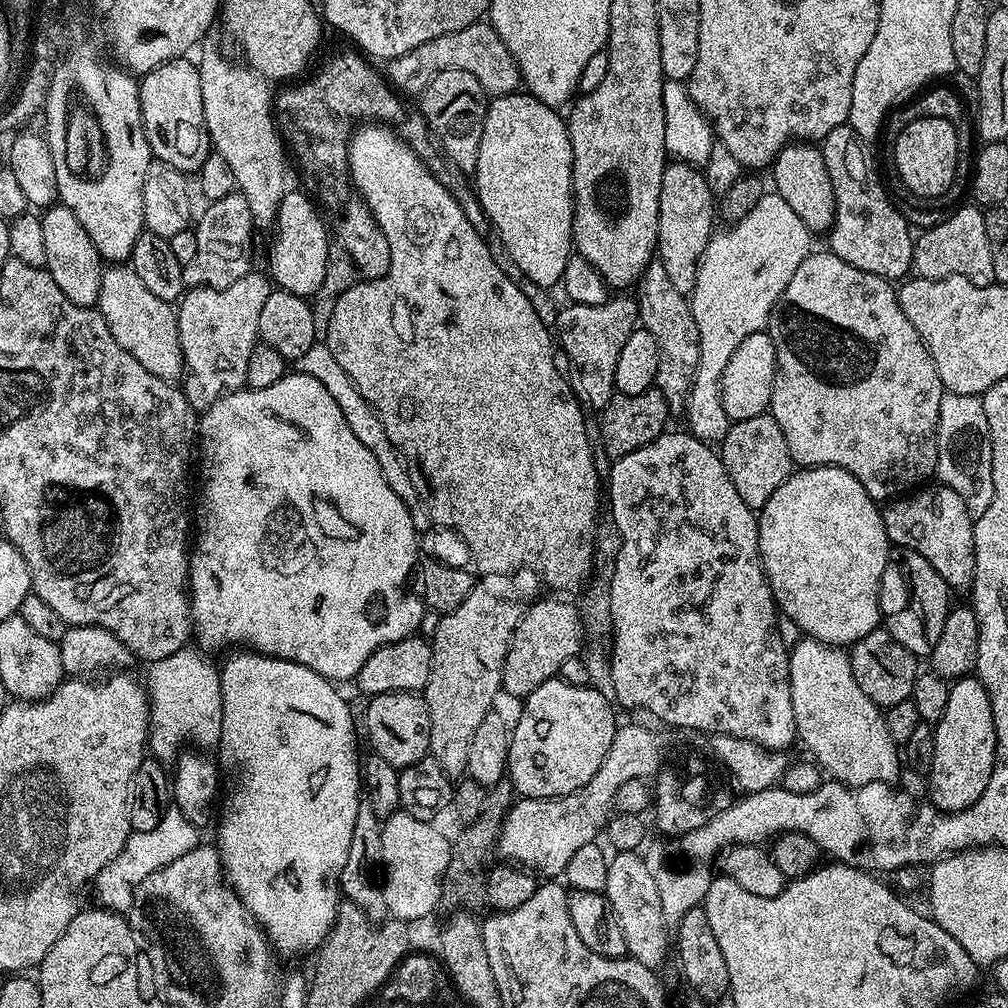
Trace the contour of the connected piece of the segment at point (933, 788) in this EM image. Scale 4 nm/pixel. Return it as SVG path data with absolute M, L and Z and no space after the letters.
M975 675L962 676L951 685L946 714L934 727L934 762L926 773L930 803L942 812L961 812L982 798L982 790L986 790L996 765L992 703L980 679Z

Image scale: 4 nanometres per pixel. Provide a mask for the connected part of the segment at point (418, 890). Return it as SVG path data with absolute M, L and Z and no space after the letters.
M403 810L387 817L383 826L382 879L388 916L401 922L424 922L442 904L441 884L452 852L449 837L444 837L435 823L414 818L414 814Z

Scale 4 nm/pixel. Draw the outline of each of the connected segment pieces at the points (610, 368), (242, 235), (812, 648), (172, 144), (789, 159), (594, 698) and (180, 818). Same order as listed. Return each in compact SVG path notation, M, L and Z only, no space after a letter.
M628 294L613 295L605 304L598 306L569 303L556 314L554 332L559 347L560 344L564 347L564 356L568 359L567 371L570 373L572 390L577 400L588 410L603 410L616 392L614 366L618 366L618 354L622 354L626 338L630 338L638 326L640 308L631 295L624 295Z
M239 190L226 198L211 201L204 213L199 213L194 224L198 238L198 254L194 262L184 265L184 283L188 288L225 288L230 282L238 282L247 272L253 271L252 232L254 225L250 206Z
M802 638L790 649L788 654L790 666L790 698L794 702L794 722L799 743L808 747L807 755L819 764L833 781L846 784L850 788L861 788L870 782L892 784L899 777L902 756L898 745L890 738L886 730L884 712L870 698L866 698L862 686L852 673L851 655L843 647L824 644L820 640Z
M177 58L139 77L140 109L146 142L153 157L185 174L199 173L210 151L206 114L202 110L200 69L191 59Z
M793 142L776 155L770 165L772 180L776 183L775 195L781 196L802 218L802 226L806 226L809 233L827 233L836 217L836 203L834 202L834 186L830 186L830 173L826 170L824 153L815 143Z
M553 678L542 682L542 686L531 692L523 704L524 709L511 729L512 741L508 751L506 776L515 791L524 798L554 798L586 786L586 782L598 774L598 766L602 766L602 758L606 758L606 750L610 750L610 742L614 742L618 719L612 713L613 701L595 686L570 686L570 682Z
M170 806L164 811L162 822L158 822L154 830L132 832L126 846L122 846L118 855L97 874L94 881L96 896L100 899L97 901L112 912L127 914L132 908L136 887L146 878L150 878L154 870L162 870L162 866L170 866L174 858L182 858L186 850L194 850L198 843L196 832L197 825L189 822L182 814L182 810L178 810L175 806Z

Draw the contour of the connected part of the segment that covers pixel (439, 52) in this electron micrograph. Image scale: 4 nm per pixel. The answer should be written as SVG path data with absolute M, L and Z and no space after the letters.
M477 22L458 30L454 34L442 34L442 38L430 38L422 46L415 48L410 54L402 54L398 58L387 61L386 76L393 88L401 94L413 92L419 94L442 70L466 70L478 78L489 97L509 96L521 87L520 71L506 50L506 42L498 38L491 23Z

